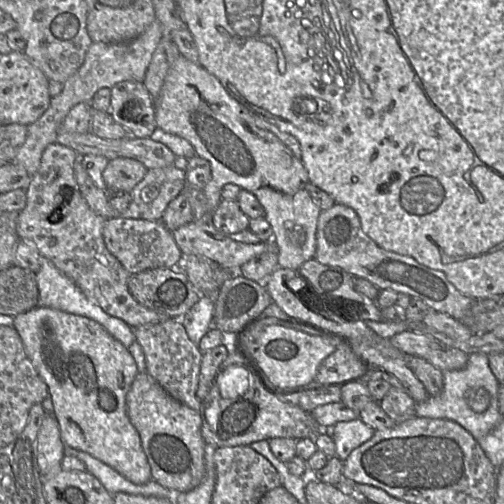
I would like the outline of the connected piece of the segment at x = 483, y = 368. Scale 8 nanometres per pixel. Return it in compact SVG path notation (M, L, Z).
M483 352L469 354L464 368L443 371L443 382L441 393L416 403L417 416L452 420L476 440L485 437L503 420L498 402L498 389L501 382L492 373L487 354Z

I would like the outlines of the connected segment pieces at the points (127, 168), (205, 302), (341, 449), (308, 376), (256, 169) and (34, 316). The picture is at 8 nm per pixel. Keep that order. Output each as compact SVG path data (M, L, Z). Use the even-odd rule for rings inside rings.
M132 158L109 160L103 172L105 190L109 194L131 192L147 173L144 164Z
M201 296L192 308L181 318L185 330L195 345L210 330L213 322L214 300L209 296Z
M359 418L336 423L332 436L336 445L335 456L344 461L355 448L371 439L374 433L375 430Z
M279 325L252 329L245 336L245 344L268 380L282 388L297 388L313 382L321 363L336 349L336 339L333 337L310 335Z
M182 55L168 70L160 93L154 99L154 107L157 127L187 140L194 147L196 155L210 163L211 179L203 193L212 215L222 200L223 187L226 184L235 184L254 194L264 208L264 218L273 229L273 242L278 250L278 265L281 268L298 270L303 263L315 257L317 223L322 210L307 191L308 172L289 133L249 111L225 90L215 76L199 63L191 62Z
M37 306L14 316L12 327L19 334L28 358L48 387L52 414L59 424L64 445L89 453L135 484L152 480L151 467L140 435L127 414L126 395L139 373L129 350L97 322L48 307Z

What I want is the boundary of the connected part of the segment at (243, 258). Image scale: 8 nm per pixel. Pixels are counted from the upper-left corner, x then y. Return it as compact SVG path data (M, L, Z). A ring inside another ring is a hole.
M193 220L172 231L172 235L184 256L197 255L207 259L213 264L232 272L232 277L239 275L238 270L244 263L268 250L267 241L249 229L234 234L224 234L212 225L211 220Z

